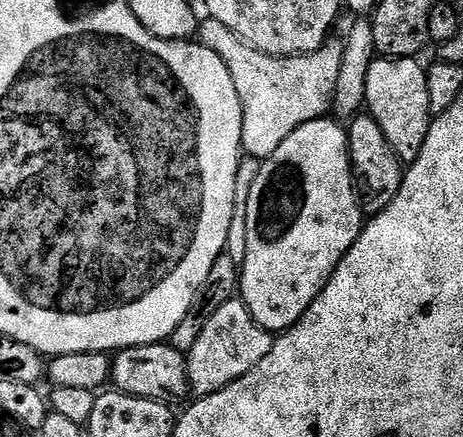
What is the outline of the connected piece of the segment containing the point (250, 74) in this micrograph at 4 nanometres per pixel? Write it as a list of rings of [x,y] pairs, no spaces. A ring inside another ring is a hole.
[[[206,17],[199,26],[199,41],[220,56],[231,74],[243,118],[241,144],[250,159],[264,160],[271,156],[273,149],[296,126],[308,122],[310,118],[322,117],[330,107],[340,64],[343,63],[344,41],[340,37],[326,38],[325,45],[310,54],[280,58],[251,48],[239,40],[231,28],[219,24],[219,20]]]

